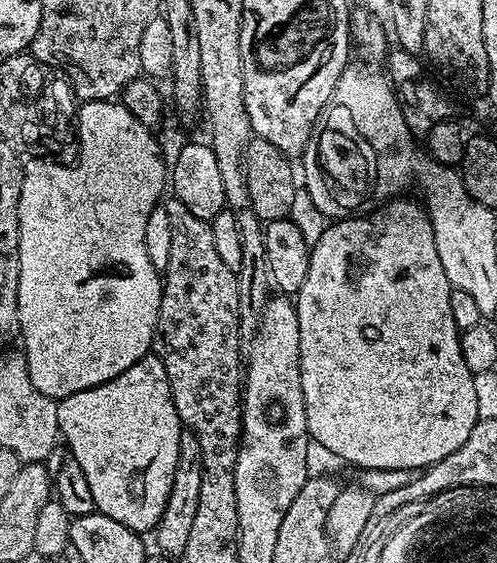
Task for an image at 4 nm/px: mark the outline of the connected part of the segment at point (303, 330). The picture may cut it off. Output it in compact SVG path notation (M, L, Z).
M393 199L387 203L381 204L375 211L358 217L346 217L336 219L327 226L325 233L318 239L316 245L311 246L312 254L310 255L310 267L306 271L306 283L294 295L294 304L296 314L298 315L298 343L300 344L300 374L302 375L302 399L306 407L306 427L308 436L313 442L316 441L328 453L333 453L336 457L341 457L344 461L356 465L357 470L362 469L419 469L421 471L428 466L446 459L450 451L458 451L466 439L470 439L470 431L474 431L477 421L480 420L478 415L478 398L474 392L474 375L470 367L466 367L466 359L462 359L462 347L460 346L461 330L454 323L454 314L450 312L450 295L452 294L452 284L446 279L446 271L442 271L442 263L438 259L438 247L434 247L434 227L428 218L427 208L419 200L400 201L404 199Z

